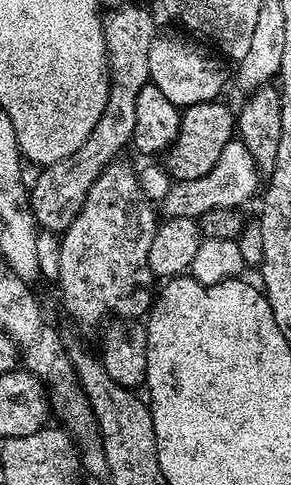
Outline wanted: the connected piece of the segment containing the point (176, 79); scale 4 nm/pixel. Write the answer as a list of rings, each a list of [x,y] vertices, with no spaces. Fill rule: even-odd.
[[[158,34],[153,39],[151,42],[149,79],[152,84],[159,86],[161,93],[172,104],[176,104],[178,108],[184,110],[199,102],[216,100],[222,95],[220,92],[225,88],[225,68],[220,64],[222,61],[212,51],[209,51],[210,53],[204,52],[200,48],[202,45],[196,39],[185,34],[180,35]]]

